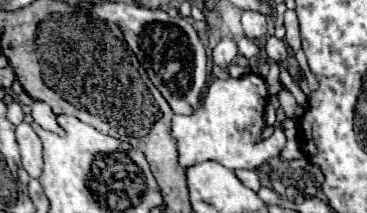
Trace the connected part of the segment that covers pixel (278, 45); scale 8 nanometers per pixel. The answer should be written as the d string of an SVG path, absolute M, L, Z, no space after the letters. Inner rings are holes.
M275 37L267 41L265 53L267 53L267 57L273 59L273 61L285 61L285 59L287 59L287 47L285 47L285 43L283 43L281 39L275 39Z

